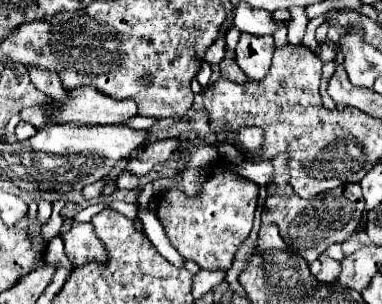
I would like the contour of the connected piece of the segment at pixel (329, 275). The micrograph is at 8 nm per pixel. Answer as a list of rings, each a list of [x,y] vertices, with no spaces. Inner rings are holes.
[[[325,254],[319,256],[319,262],[321,262],[321,270],[319,270],[319,274],[315,276],[317,284],[333,284],[333,282],[337,282],[337,276],[339,276],[339,272],[341,272],[341,262],[331,260],[331,258],[325,256]]]

